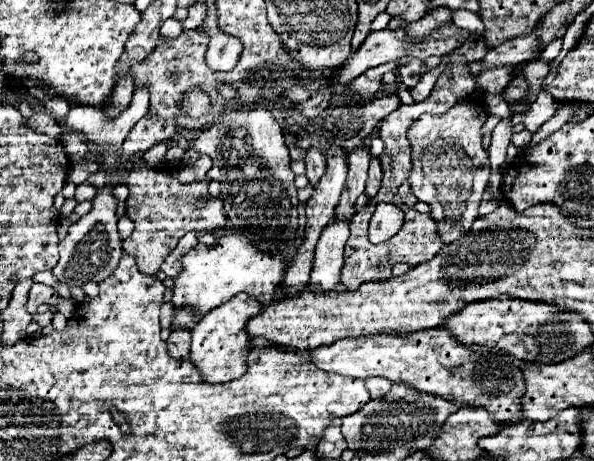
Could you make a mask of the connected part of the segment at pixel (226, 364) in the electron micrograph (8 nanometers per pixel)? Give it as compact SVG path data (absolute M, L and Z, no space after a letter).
M237 294L229 302L207 312L191 331L190 360L197 366L199 376L207 384L219 384L245 374L245 354L249 352L249 336L245 334L245 322L261 310L257 300L247 294Z

